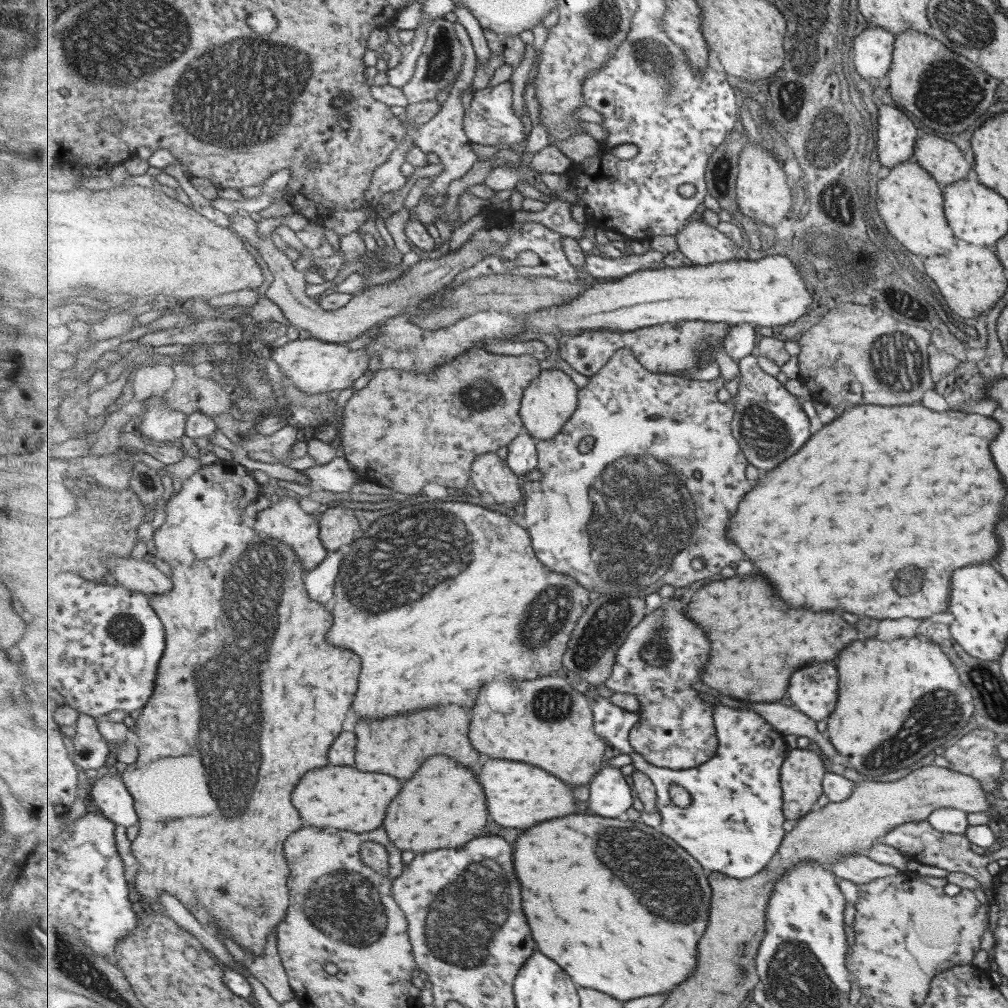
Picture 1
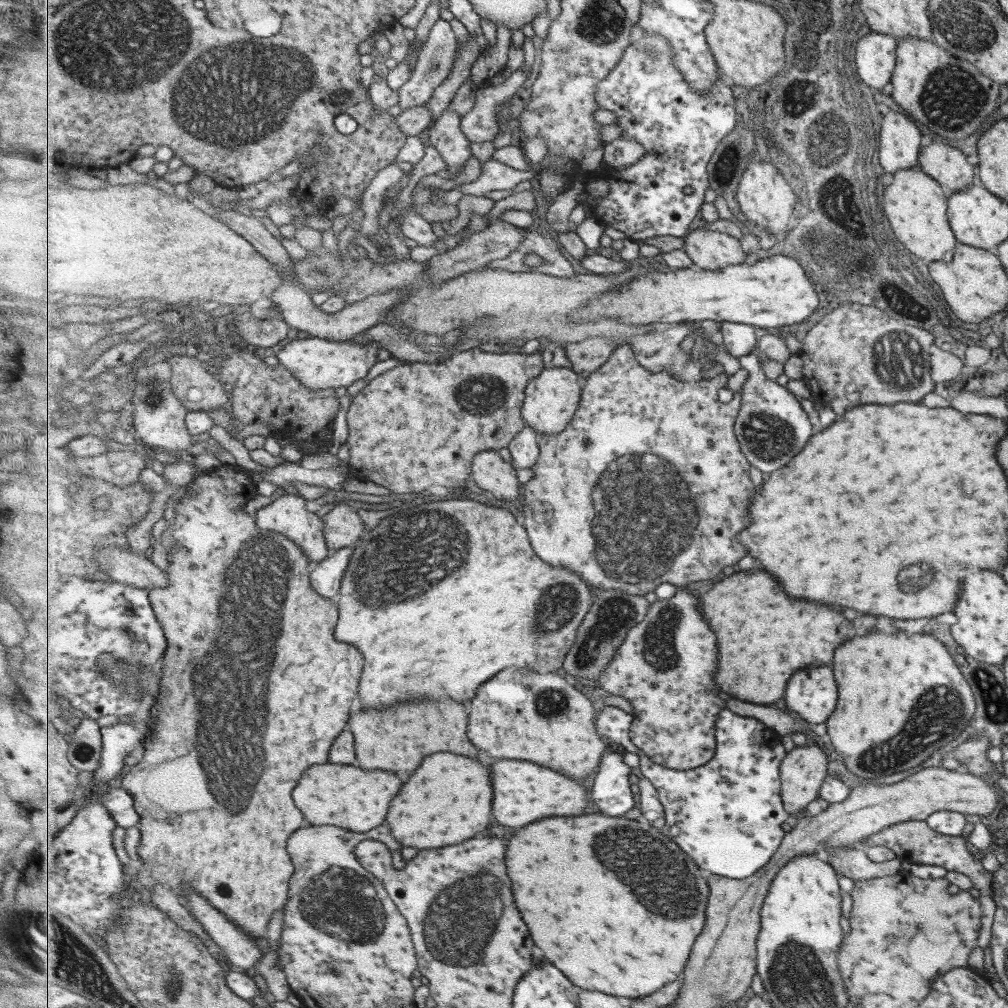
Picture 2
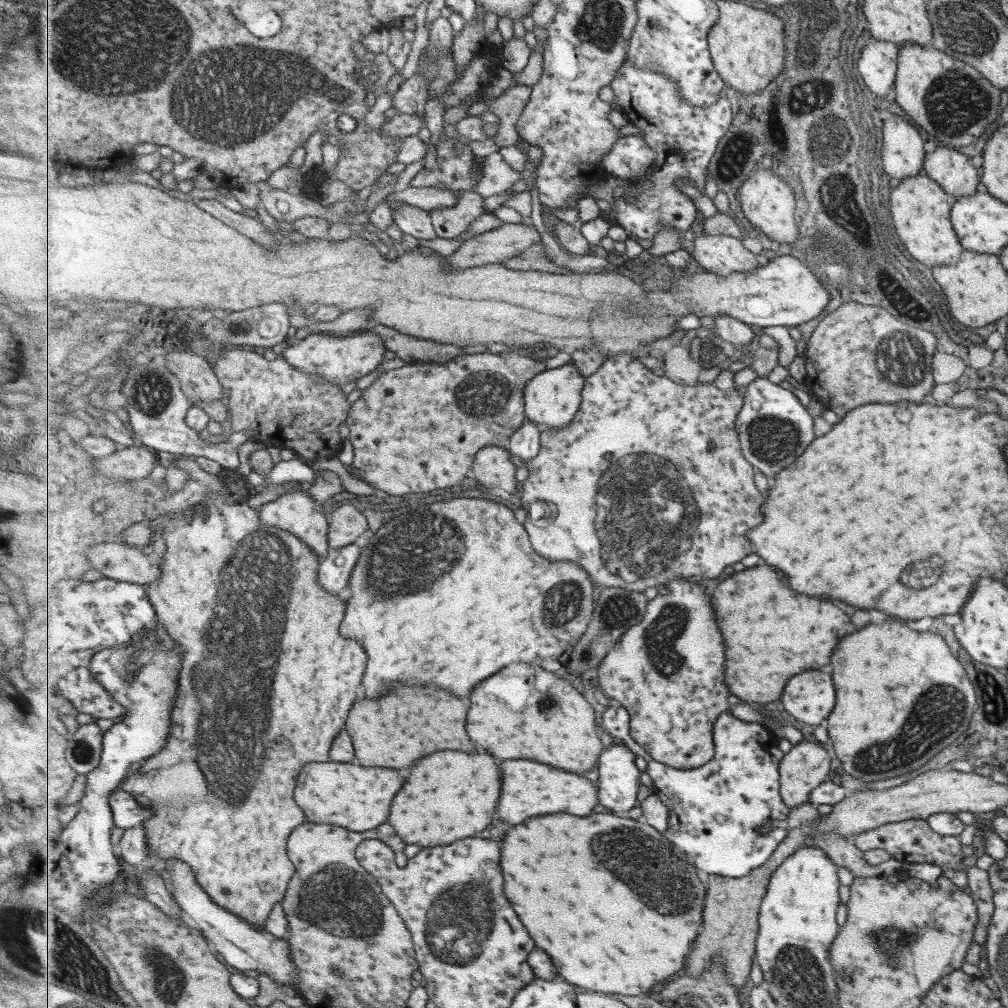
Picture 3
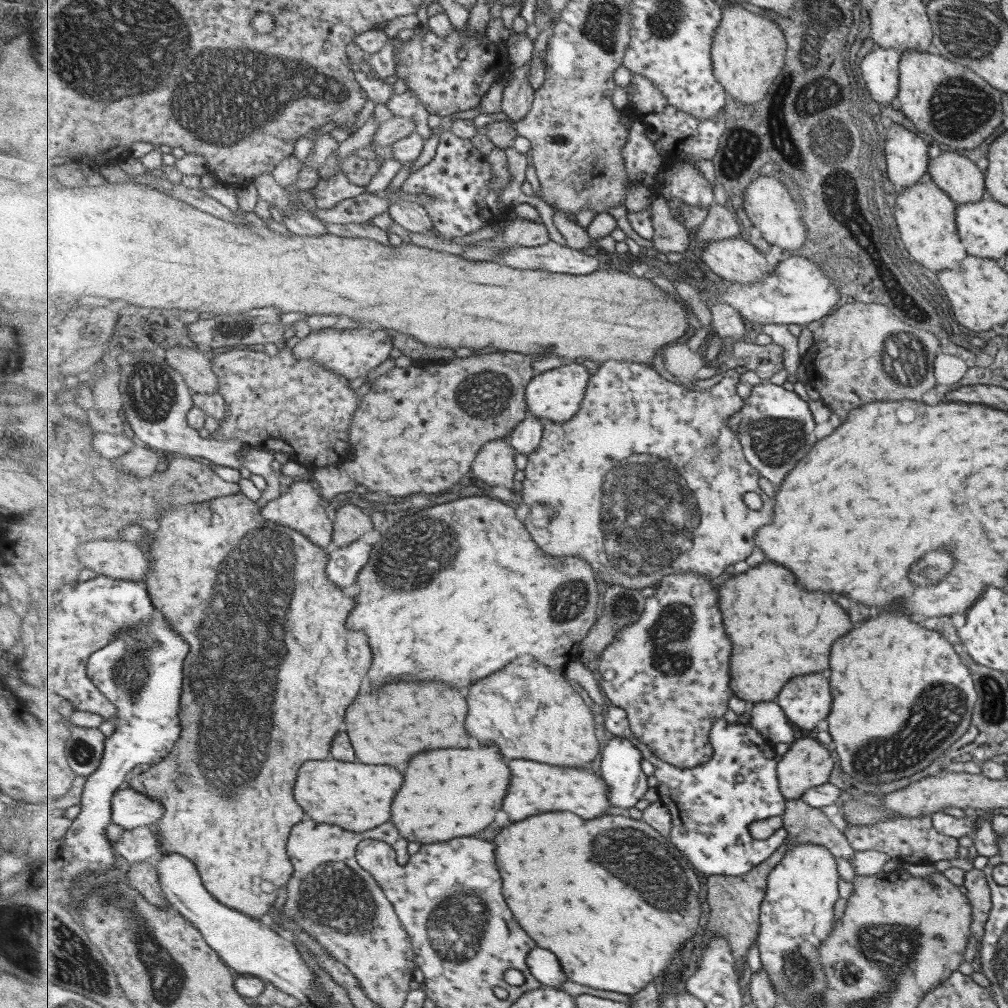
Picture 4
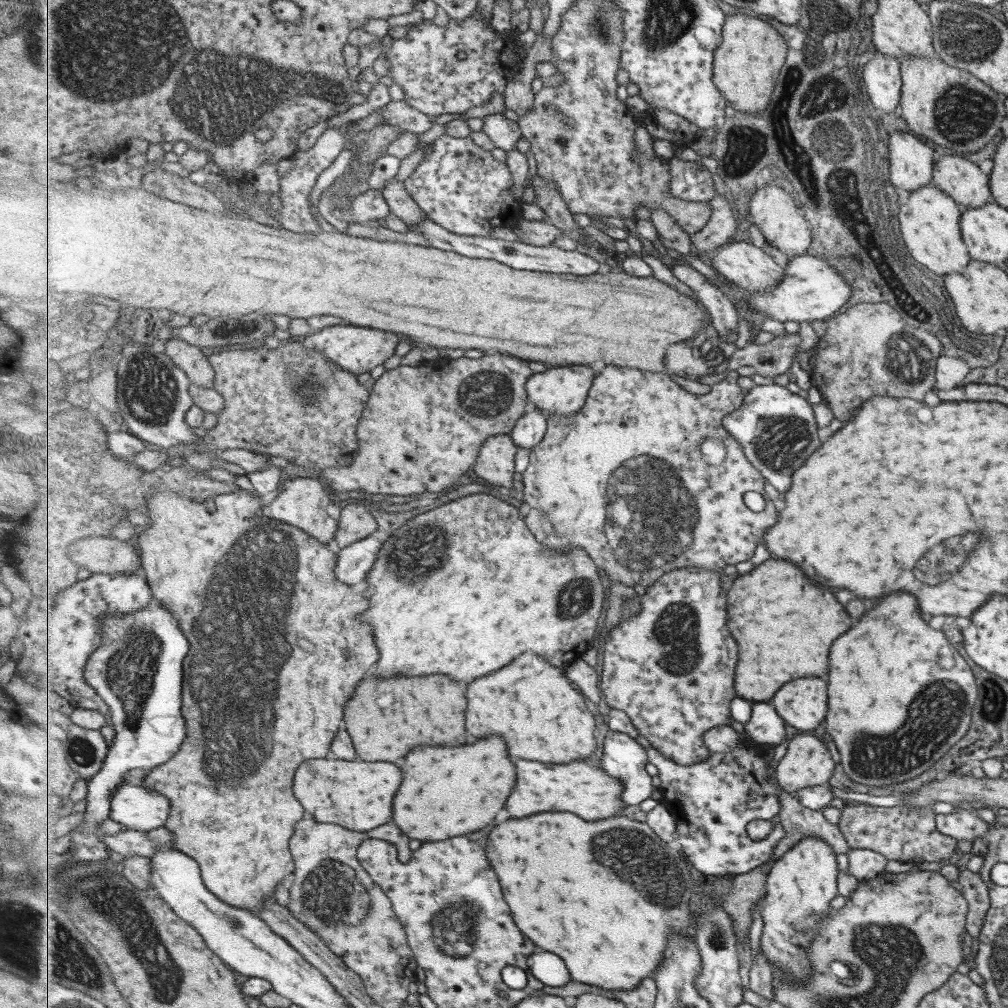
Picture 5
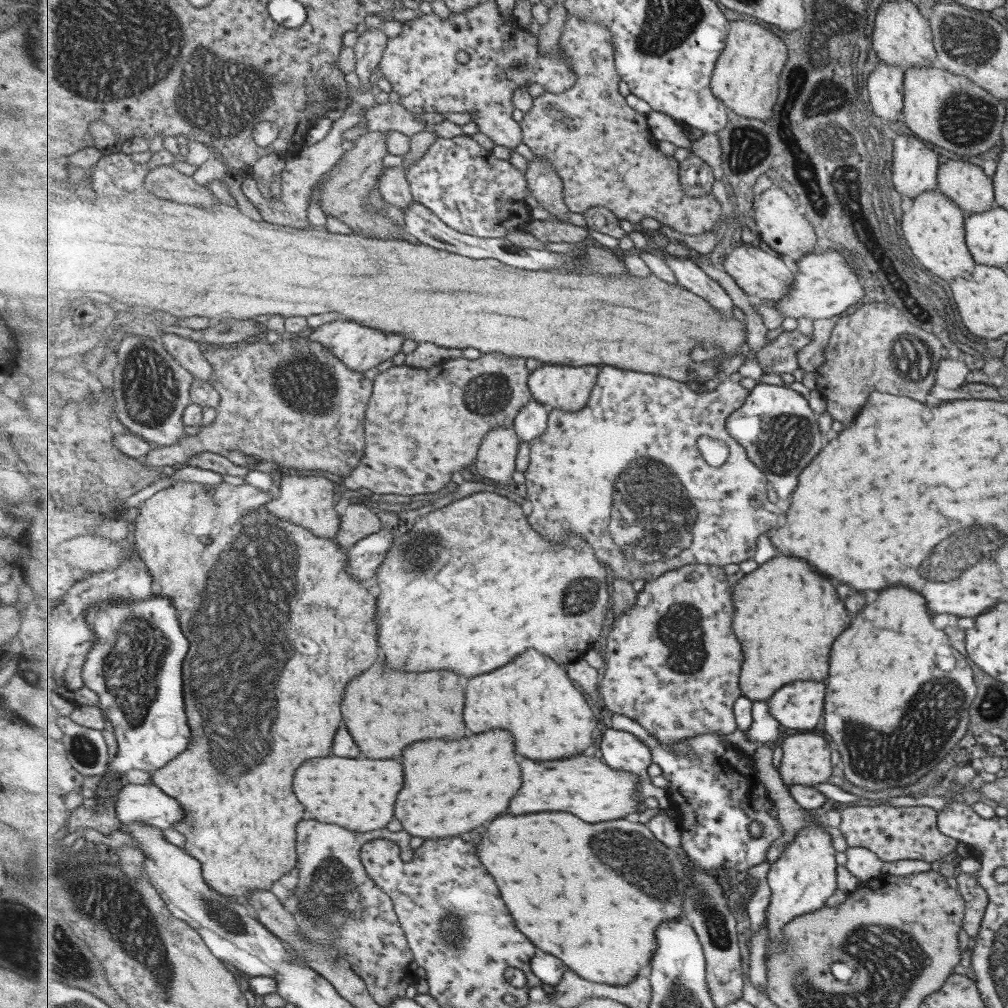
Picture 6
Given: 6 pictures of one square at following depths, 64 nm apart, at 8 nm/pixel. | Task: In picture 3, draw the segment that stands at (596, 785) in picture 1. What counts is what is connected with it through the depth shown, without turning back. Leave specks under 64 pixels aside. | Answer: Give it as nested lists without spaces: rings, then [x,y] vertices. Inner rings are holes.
[[[623,743],[609,745],[600,756],[597,784],[600,786],[601,805],[616,815],[624,816],[627,810],[635,808],[639,802],[637,796],[643,788],[643,782],[641,782],[642,770],[636,763],[637,757],[638,754],[634,749]]]

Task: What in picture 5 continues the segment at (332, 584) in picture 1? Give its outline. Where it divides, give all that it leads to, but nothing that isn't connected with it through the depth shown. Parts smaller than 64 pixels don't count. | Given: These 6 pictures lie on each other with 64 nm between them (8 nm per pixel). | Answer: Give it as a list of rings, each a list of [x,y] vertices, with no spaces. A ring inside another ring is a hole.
[[[367,537],[341,549],[335,569],[337,578],[350,585],[366,580],[383,545],[381,540]]]

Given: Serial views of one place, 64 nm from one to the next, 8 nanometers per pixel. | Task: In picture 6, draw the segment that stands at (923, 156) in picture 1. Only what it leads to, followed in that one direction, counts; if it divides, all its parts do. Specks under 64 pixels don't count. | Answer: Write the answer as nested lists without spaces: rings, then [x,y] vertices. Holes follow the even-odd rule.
[[[947,159],[938,166],[935,190],[965,212],[985,212],[995,205],[991,178],[969,161]]]

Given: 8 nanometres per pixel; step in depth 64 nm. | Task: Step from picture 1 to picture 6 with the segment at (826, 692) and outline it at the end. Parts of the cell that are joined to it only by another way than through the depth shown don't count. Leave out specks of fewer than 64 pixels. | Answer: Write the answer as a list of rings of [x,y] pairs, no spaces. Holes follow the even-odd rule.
[[[805,680],[789,684],[767,703],[771,714],[786,728],[812,732],[823,712],[823,684]]]

